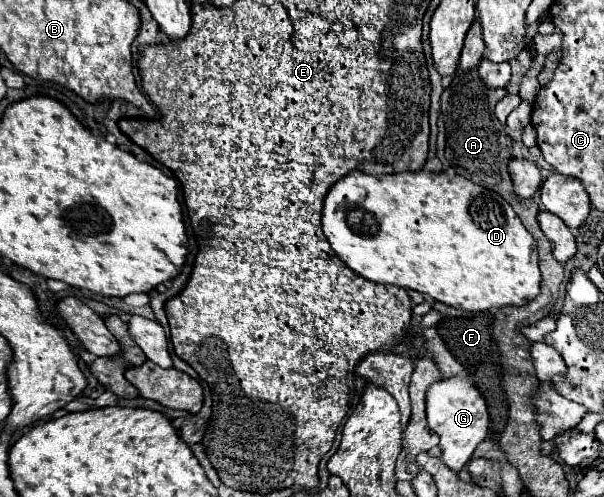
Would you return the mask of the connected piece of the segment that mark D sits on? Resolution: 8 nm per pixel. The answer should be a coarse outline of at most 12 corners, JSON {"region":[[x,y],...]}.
{"region":[[354,170],[322,228],[358,276],[522,306],[538,250],[458,174]]}

